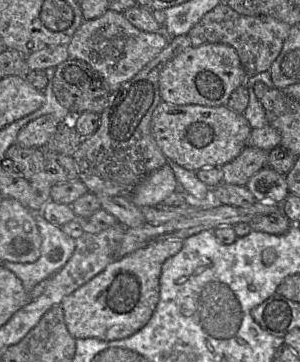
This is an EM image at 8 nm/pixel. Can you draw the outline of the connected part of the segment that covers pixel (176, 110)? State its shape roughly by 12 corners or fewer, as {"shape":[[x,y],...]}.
{"shape":[[161,101],[151,130],[169,161],[221,168],[252,128],[227,105]]}

